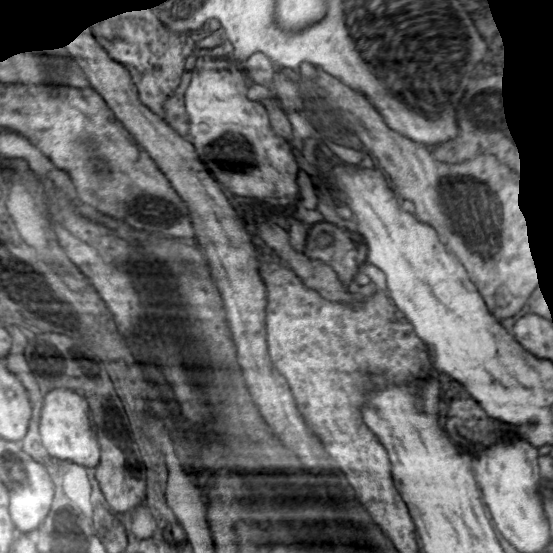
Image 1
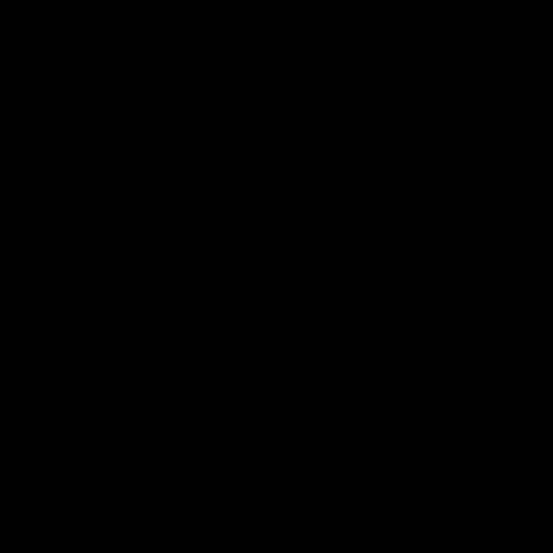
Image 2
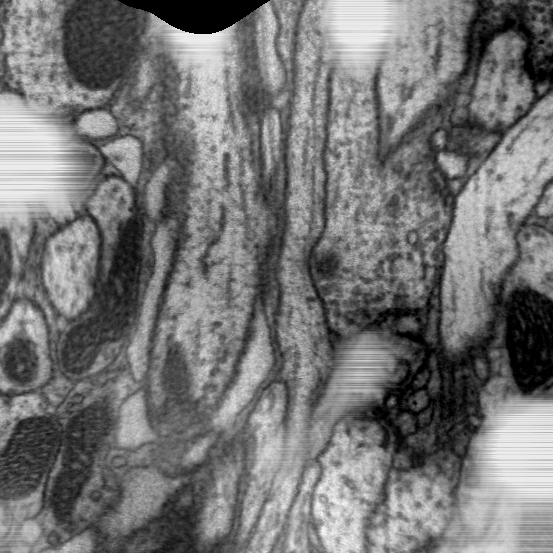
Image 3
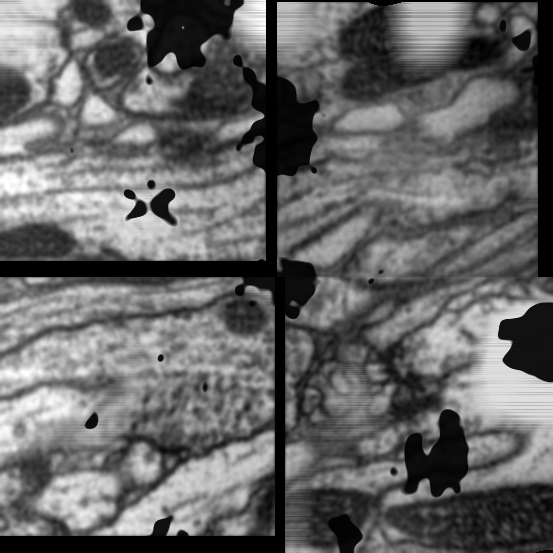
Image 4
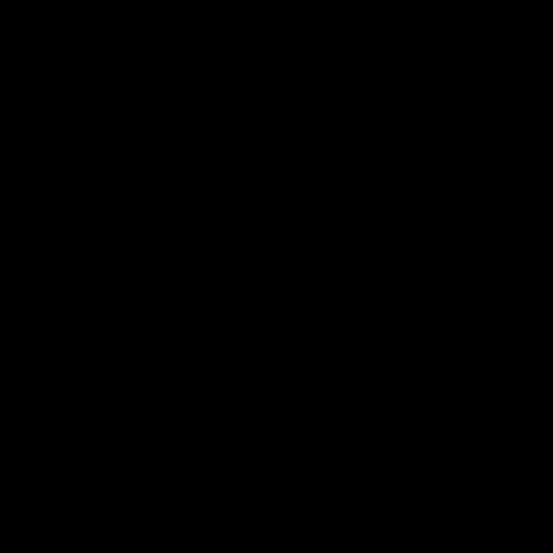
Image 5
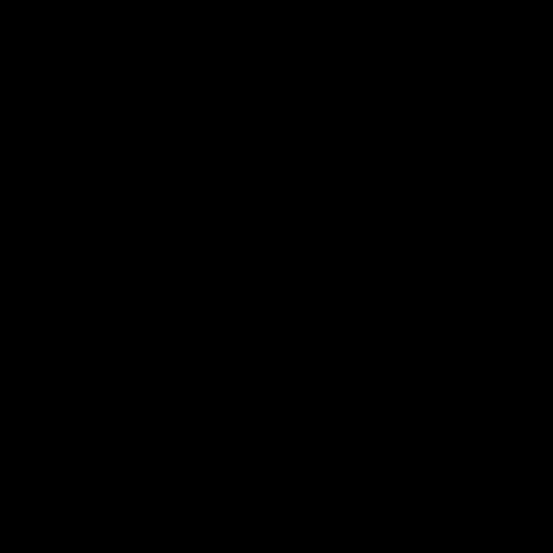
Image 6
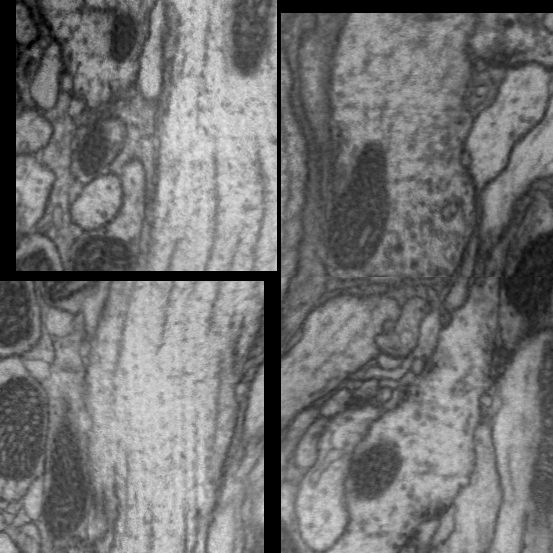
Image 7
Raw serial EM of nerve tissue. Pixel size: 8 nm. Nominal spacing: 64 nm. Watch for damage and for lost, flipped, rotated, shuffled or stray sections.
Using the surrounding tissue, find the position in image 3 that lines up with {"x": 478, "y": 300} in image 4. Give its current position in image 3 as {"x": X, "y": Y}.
{"x": 314, "y": 491}

